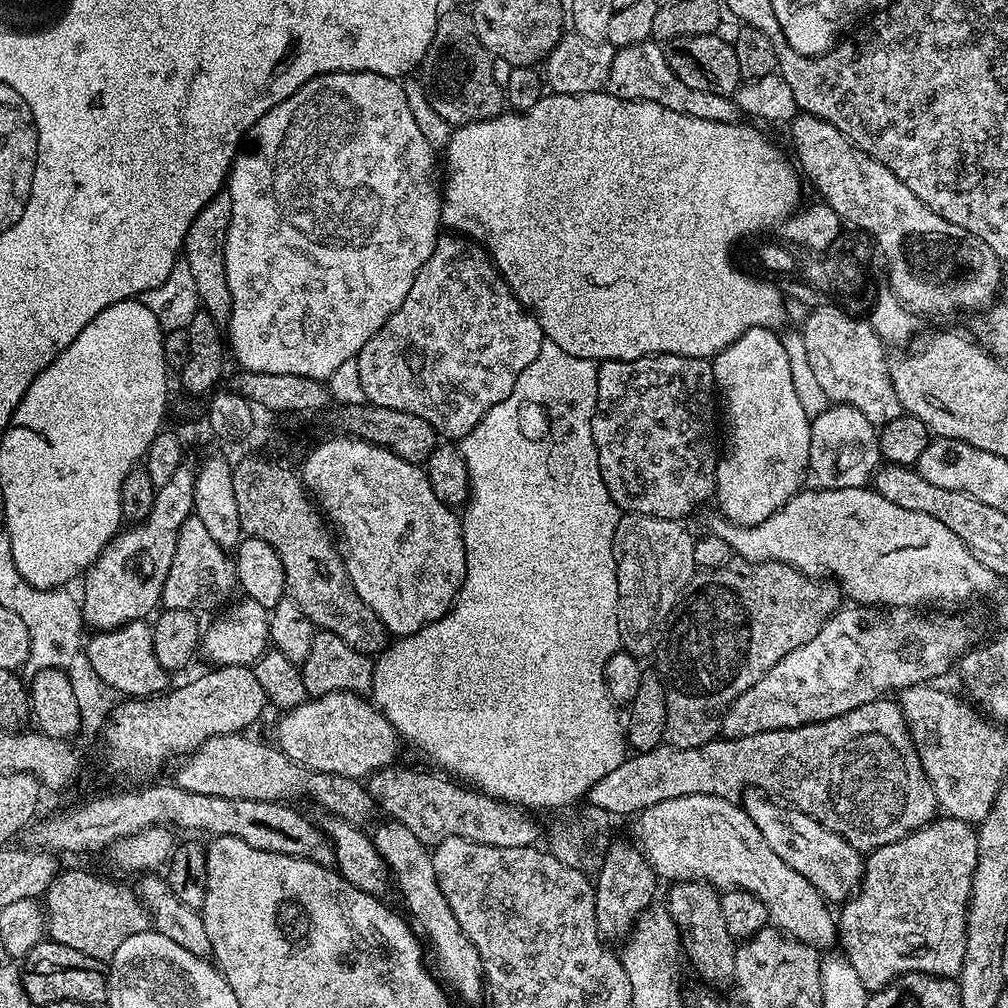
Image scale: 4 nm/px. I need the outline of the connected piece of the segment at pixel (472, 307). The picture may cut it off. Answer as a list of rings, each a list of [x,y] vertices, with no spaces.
[[[441,234],[436,238],[436,248],[430,254],[430,258],[426,258],[422,270],[418,270],[418,278],[414,278],[414,286],[410,286],[406,302],[402,302],[402,306],[384,323],[382,330],[378,330],[378,334],[374,334],[374,338],[370,338],[366,346],[362,346],[355,360],[367,403],[377,404],[390,410],[406,410],[406,414],[418,414],[418,418],[426,418],[426,422],[430,422],[433,430],[445,441],[459,442],[466,434],[470,434],[470,430],[474,430],[474,426],[478,426],[478,422],[490,409],[498,406],[498,402],[502,402],[502,398],[510,394],[510,390],[514,390],[518,374],[522,374],[522,370],[526,370],[526,366],[530,366],[530,362],[538,358],[538,350],[544,339],[546,339],[544,331],[540,329],[535,316],[512,293],[487,252],[463,234]]]

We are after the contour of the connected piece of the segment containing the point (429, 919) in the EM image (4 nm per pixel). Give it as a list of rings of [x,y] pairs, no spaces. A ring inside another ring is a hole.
[[[388,818],[384,822],[385,824],[375,825],[376,833],[372,832],[370,837],[378,854],[382,854],[382,858],[388,863],[391,883],[400,891],[400,896],[408,907],[407,915],[413,921],[420,920],[421,926],[424,927],[423,935],[426,940],[428,935],[428,940],[436,951],[436,960],[440,963],[440,970],[445,976],[443,979],[445,981],[448,979],[452,983],[453,990],[466,1003],[476,1004],[479,1000],[483,1001],[486,996],[486,985],[482,958],[474,944],[470,942],[470,938],[466,938],[466,934],[458,926],[458,920],[454,918],[454,912],[450,910],[438,886],[430,848],[398,821]]]

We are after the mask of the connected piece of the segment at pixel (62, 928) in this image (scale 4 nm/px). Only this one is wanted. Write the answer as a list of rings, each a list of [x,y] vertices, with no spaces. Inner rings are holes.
[[[80,868],[61,871],[54,877],[42,897],[42,907],[46,913],[47,939],[101,962],[111,961],[114,950],[118,950],[126,938],[150,928],[148,909],[135,891],[99,880],[94,873]]]

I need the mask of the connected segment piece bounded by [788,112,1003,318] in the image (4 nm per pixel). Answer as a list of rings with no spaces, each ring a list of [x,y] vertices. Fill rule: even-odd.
[[[800,112],[789,123],[788,130],[798,156],[797,163],[800,162],[799,167],[812,180],[823,203],[828,204],[841,221],[867,232],[876,242],[892,292],[902,304],[918,316],[942,318],[956,313],[962,304],[985,309],[995,301],[1003,267],[986,242],[930,210],[889,167],[854,146],[837,127]],[[944,263],[961,264],[972,270],[972,277],[964,280],[964,288],[930,277],[930,270]]]

